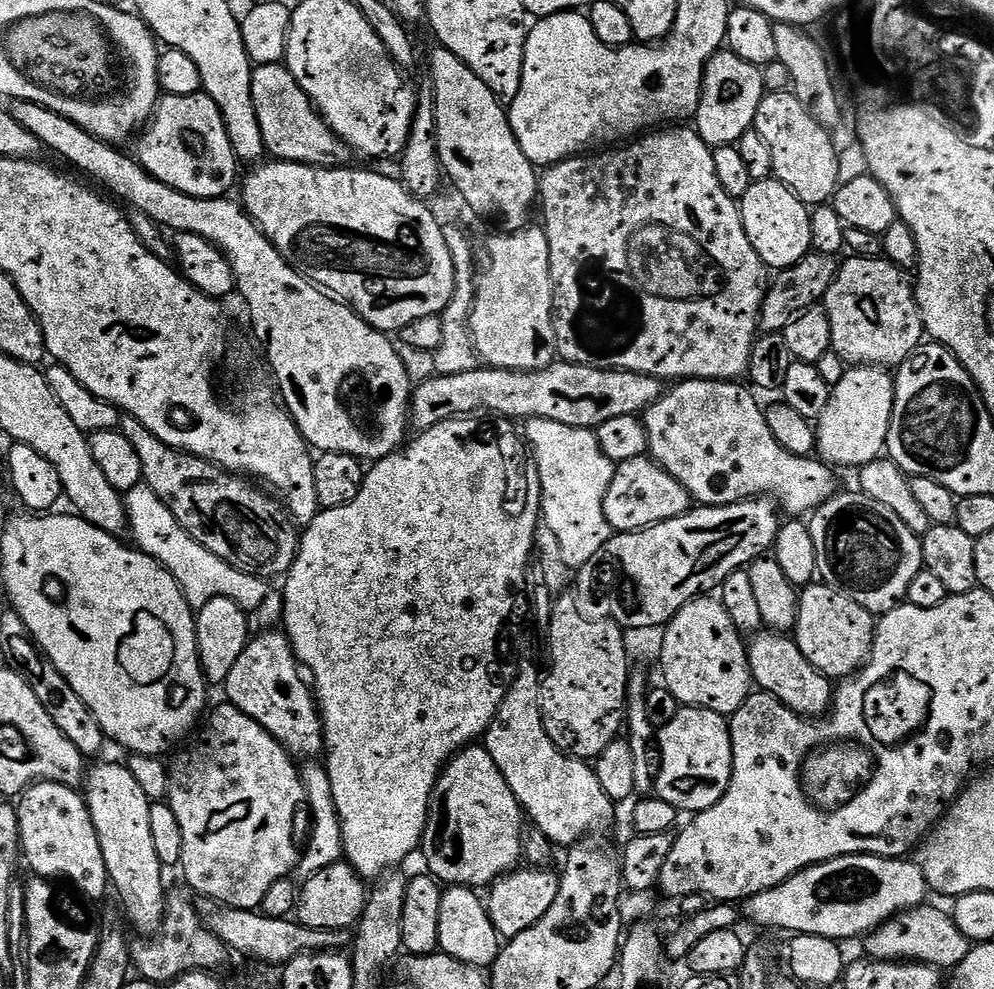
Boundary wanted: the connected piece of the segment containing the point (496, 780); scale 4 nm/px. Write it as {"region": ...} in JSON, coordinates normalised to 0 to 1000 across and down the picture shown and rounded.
{"region":[[[490,755],[465,756],[439,786],[439,798],[435,800],[435,809],[431,812],[431,834],[427,836],[425,850],[425,862],[431,873],[430,881],[447,896],[490,899],[524,873],[523,843],[527,835],[523,813],[517,807],[505,779],[497,775],[497,766],[493,766]]]}

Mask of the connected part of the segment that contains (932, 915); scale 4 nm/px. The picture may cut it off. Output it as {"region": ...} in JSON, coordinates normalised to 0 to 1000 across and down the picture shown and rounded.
{"region":[[[934,917],[916,918],[914,922],[905,922],[890,934],[884,934],[868,951],[869,959],[873,962],[870,964],[880,971],[927,973],[938,975],[947,981],[961,980],[972,969],[976,952],[966,943],[953,921],[945,922],[942,918]]]}

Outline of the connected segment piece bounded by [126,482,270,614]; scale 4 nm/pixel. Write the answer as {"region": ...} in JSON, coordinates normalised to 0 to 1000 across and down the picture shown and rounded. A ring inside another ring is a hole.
{"region":[[[142,488],[135,491],[127,499],[127,513],[129,515],[129,534],[135,545],[136,553],[147,561],[155,563],[164,574],[173,579],[173,583],[181,590],[185,598],[187,609],[194,617],[207,613],[215,605],[231,605],[231,609],[239,609],[244,619],[257,620],[258,615],[270,604],[272,598],[271,587],[264,582],[247,580],[238,574],[232,574],[219,560],[207,556],[195,543],[188,538],[175,524],[175,520],[151,495],[149,490]]]}

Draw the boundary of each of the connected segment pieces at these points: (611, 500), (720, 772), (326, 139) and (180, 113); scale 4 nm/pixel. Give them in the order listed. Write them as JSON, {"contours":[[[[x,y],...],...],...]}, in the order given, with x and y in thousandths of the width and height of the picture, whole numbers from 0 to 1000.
{"contours":[[[[651,460],[627,465],[619,472],[620,478],[608,506],[609,523],[613,526],[617,539],[642,538],[656,530],[682,524],[697,513],[698,507],[692,496]]],[[[685,715],[678,726],[674,726],[674,730],[663,737],[662,756],[663,752],[664,768],[662,764],[662,780],[658,785],[658,801],[661,806],[668,808],[685,822],[692,821],[691,823],[709,821],[728,806],[736,786],[736,741],[729,725],[723,724],[718,718]]],[[[285,64],[264,65],[254,70],[254,98],[260,115],[260,127],[264,127],[266,149],[271,159],[290,162],[294,166],[316,166],[320,170],[340,170],[351,165],[352,151],[346,143],[335,135],[333,129],[314,106],[314,100],[300,87]]],[[[204,91],[190,97],[166,96],[157,106],[152,121],[144,126],[143,132],[136,139],[136,161],[159,184],[167,184],[175,192],[183,196],[191,196],[195,200],[211,200],[219,202],[230,197],[233,189],[238,189],[237,169],[239,163],[235,156],[235,148],[231,148],[231,135],[227,135],[227,123],[223,123],[223,115],[219,107],[215,107],[215,99],[211,99]]]]}

